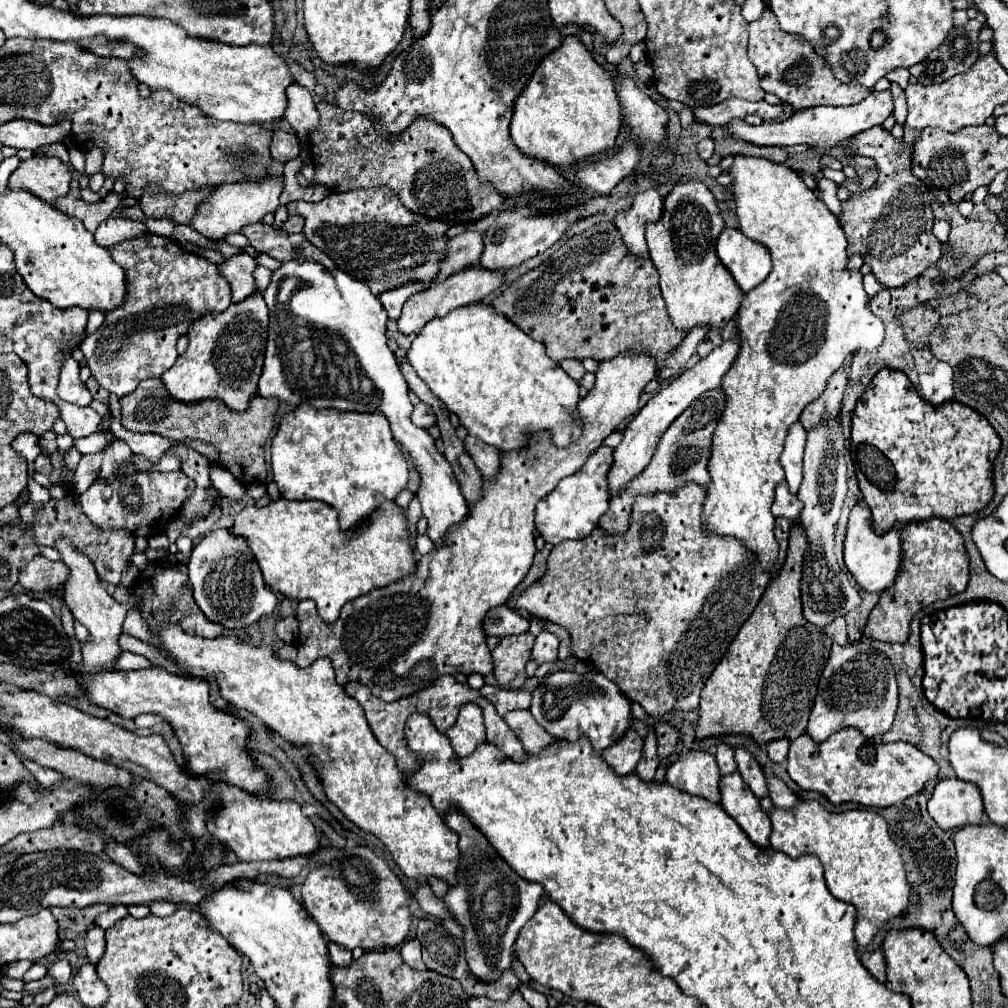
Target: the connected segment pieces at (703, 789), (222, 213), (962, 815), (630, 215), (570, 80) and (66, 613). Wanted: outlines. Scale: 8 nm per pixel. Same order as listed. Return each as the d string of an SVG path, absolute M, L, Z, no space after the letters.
M706 751L680 753L678 761L666 771L666 783L712 803L720 803L720 779L718 763Z
M266 177L264 181L242 181L232 185L220 185L210 193L206 201L200 203L196 215L190 221L190 227L204 235L210 241L222 241L230 233L240 233L242 227L262 221L266 213L276 213L280 207L280 193L284 185L274 177Z
M942 779L928 801L928 813L946 831L964 825L980 825L984 813L982 793L974 783L960 779Z
M648 189L636 195L634 205L628 211L616 215L616 227L622 235L624 245L628 247L628 253L638 255L640 259L648 259L644 231L648 223L660 221L662 211L664 209L662 209L660 193L656 189Z
M568 37L538 65L524 93L516 99L510 125L516 147L554 167L570 167L584 157L606 153L616 145L622 113L612 77L594 61L580 39Z
M64 603L61 605L61 616L60 619L62 621L62 627L64 629L64 633L69 637L75 636L74 631L74 618L68 607Z

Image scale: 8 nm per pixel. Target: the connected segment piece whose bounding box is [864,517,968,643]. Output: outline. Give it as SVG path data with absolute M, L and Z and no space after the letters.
M932 517L926 521L904 523L900 529L902 539L902 565L896 583L880 595L878 605L868 617L864 633L876 641L906 643L912 617L926 605L956 595L968 585L968 555L962 535L950 521Z

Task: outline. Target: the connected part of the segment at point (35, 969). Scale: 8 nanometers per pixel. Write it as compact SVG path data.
M34 963L34 965L26 971L26 975L22 977L22 981L28 983L28 981L34 981L34 979L42 979L44 975L46 975L46 967L44 967L42 963Z

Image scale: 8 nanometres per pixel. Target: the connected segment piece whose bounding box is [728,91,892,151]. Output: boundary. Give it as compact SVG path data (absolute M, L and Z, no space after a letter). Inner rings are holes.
M872 91L864 101L850 105L850 107L808 107L802 111L796 111L790 119L778 121L778 123L762 123L758 127L748 125L746 121L732 121L728 123L728 131L742 141L754 143L754 145L778 145L778 147L788 147L788 145L798 145L806 143L814 149L826 151L832 149L834 145L854 137L860 131L866 131L874 125L882 125L884 119L892 113L892 95L890 91Z

